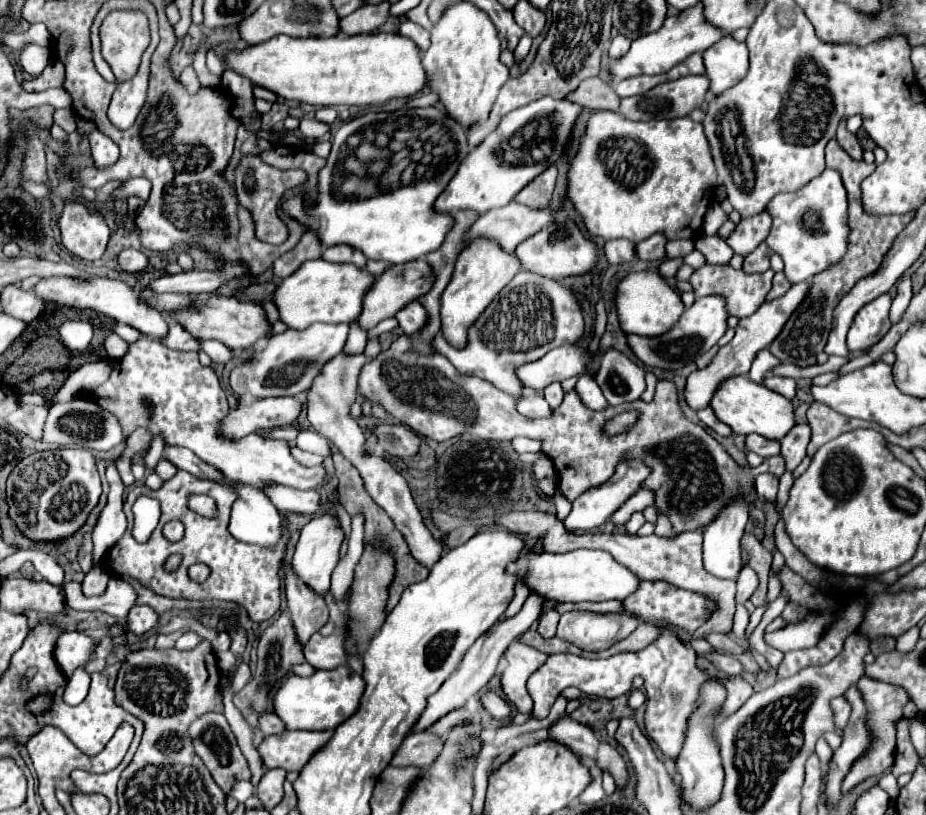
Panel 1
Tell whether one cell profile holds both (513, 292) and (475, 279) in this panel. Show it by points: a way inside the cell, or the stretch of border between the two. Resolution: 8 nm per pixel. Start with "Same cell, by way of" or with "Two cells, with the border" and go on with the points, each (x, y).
Two cells, with the border (440, 333), (452, 345), (465, 347), (466, 333), (477, 321), (478, 315), (485, 311), (485, 308), (489, 306), (492, 299), (522, 269)

